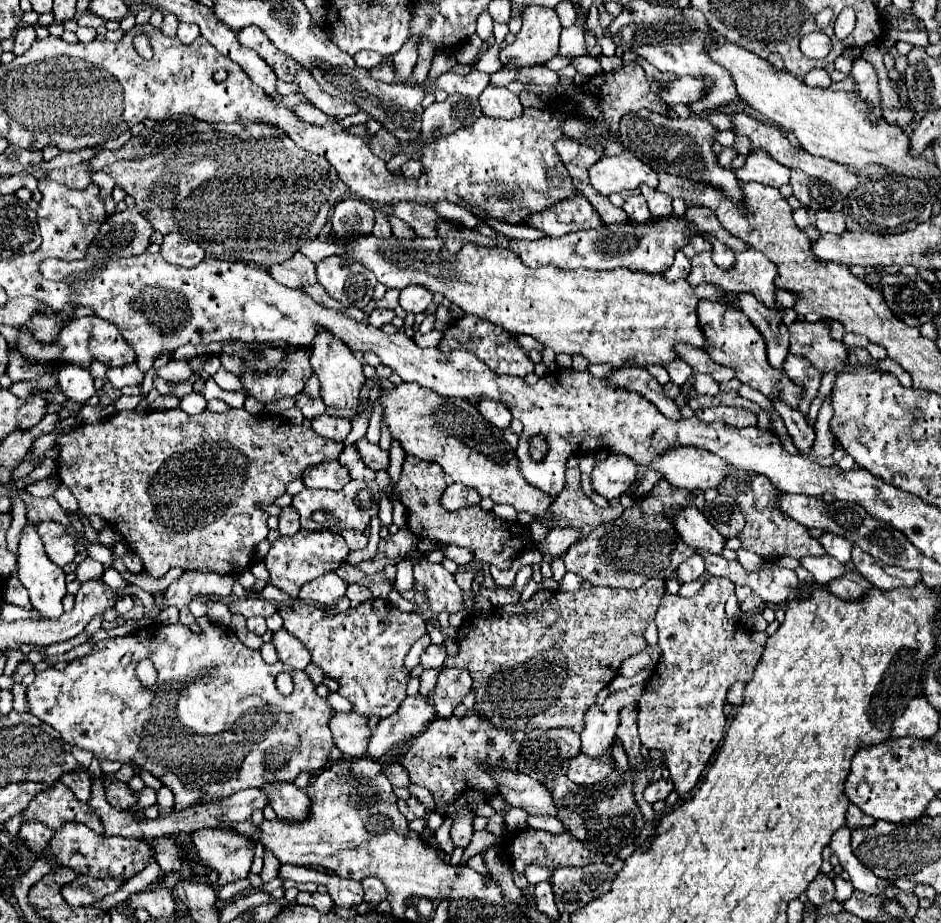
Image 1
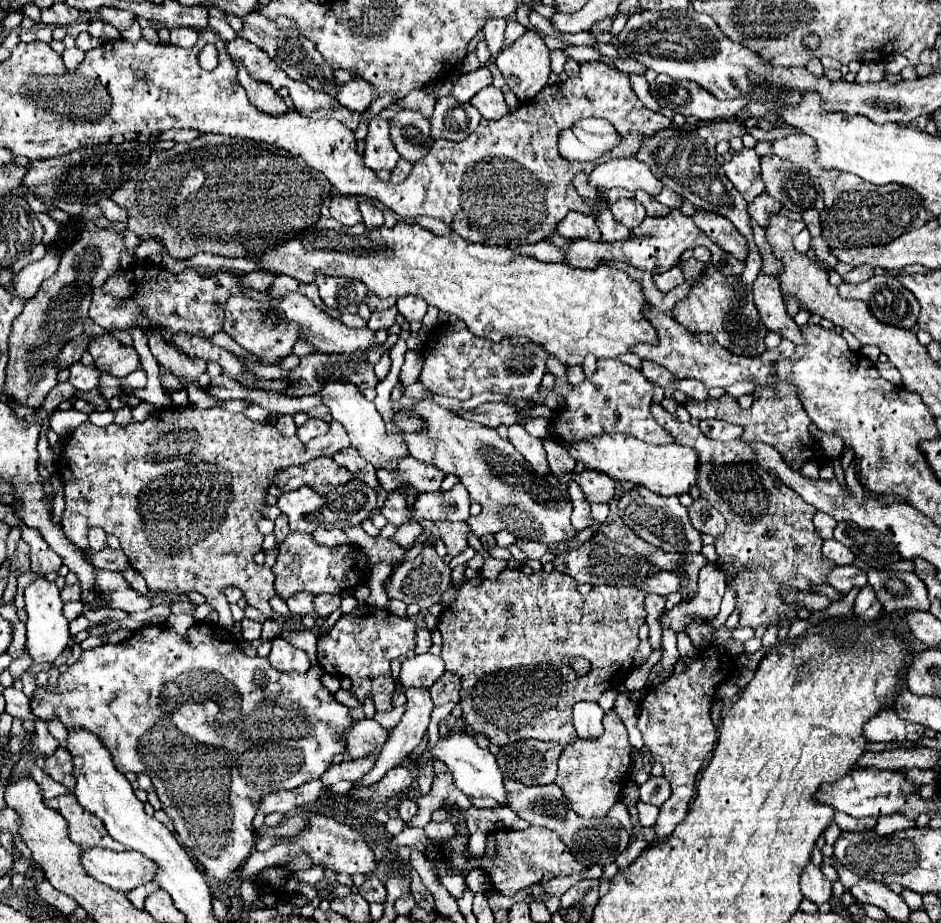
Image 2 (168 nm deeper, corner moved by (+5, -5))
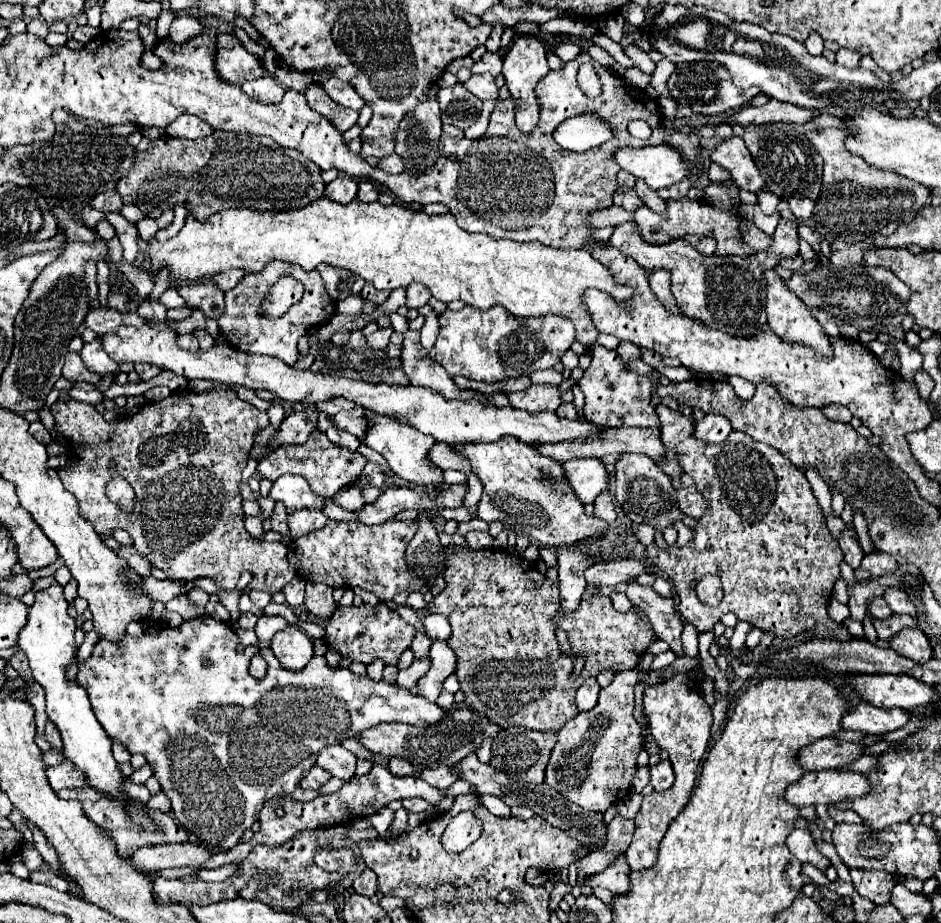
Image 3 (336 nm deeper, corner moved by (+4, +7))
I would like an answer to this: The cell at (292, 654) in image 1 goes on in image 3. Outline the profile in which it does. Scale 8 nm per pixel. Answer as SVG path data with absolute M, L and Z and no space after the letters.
M288 626L286 630L276 632L270 642L270 648L280 660L280 664L288 670L304 668L314 654L310 636L296 626Z

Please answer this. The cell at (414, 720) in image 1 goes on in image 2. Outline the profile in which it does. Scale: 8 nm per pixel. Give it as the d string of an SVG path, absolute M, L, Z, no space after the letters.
M377 754L371 756L371 758L361 758L361 760L351 760L349 758L349 760L343 760L341 764L333 764L321 776L321 782L323 782L323 786L331 786L331 784L335 784L339 780L357 782L357 780L361 780L373 768L375 758L377 758Z

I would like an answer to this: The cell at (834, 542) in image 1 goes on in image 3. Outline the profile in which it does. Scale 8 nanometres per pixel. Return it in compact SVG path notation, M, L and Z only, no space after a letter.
M844 528L844 532L838 538L838 544L840 544L840 550L844 552L844 562L848 562L852 568L858 568L860 560L864 558L864 550L862 550L854 530L852 528Z

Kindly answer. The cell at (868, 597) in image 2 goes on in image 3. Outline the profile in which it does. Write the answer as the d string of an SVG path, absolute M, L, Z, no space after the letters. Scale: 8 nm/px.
M876 596L876 598L870 602L868 610L870 610L870 614L872 614L874 618L880 618L880 620L884 620L884 618L888 618L888 616L892 614L892 610L888 608L888 604L886 604L886 600L884 600L882 596Z

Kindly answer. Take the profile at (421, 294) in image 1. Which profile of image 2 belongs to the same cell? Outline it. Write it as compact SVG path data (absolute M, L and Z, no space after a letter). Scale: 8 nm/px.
M403 296L397 298L397 308L407 322L415 322L415 320L421 322L427 312L427 302L419 296Z

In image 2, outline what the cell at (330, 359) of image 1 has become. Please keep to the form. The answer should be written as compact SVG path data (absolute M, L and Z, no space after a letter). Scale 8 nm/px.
M347 380L327 382L319 394L323 396L323 404L327 404L331 408L333 420L337 420L345 426L345 430L351 438L351 446L375 468L395 468L397 470L397 460L401 460L403 456L409 456L403 436L401 434L387 434L385 422L383 422L381 414L377 412L375 404L365 400L355 384L351 384Z

